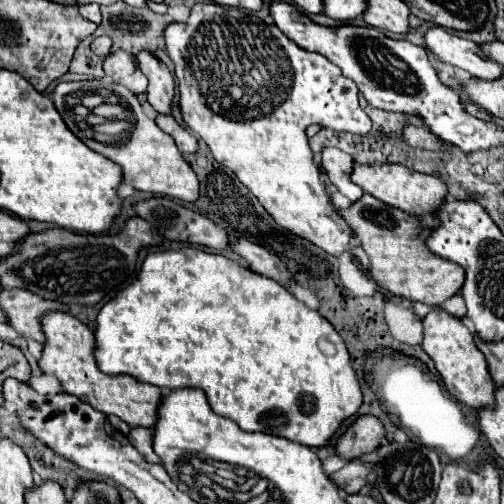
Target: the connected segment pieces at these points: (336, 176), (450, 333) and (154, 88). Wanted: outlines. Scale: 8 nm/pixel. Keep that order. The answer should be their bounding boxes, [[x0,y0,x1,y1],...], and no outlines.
[[322,148,364,202],[424,308,494,410],[136,52,176,114]]

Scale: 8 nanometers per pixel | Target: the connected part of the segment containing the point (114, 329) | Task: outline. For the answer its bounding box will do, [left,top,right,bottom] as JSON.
[96,248,362,448]

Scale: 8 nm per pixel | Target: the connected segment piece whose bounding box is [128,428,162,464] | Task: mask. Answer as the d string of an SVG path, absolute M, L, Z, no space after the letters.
M132 428L128 440L136 446L136 450L140 450L140 454L144 454L144 458L148 458L148 462L162 464L152 448L152 428Z

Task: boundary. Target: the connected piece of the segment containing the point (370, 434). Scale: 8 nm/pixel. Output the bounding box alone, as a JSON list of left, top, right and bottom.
[338,416,386,460]

